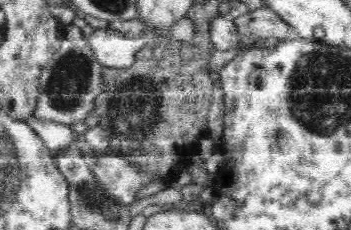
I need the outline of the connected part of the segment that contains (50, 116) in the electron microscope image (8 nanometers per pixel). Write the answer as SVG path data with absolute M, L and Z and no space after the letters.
M69 27L62 33L62 43L58 53L47 62L41 75L38 75L38 105L32 119L56 121L71 125L84 121L87 113L96 107L96 99L104 92L104 67L97 62L92 46L87 45L77 27Z

